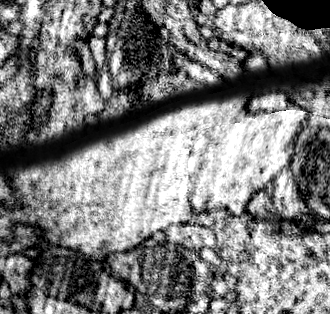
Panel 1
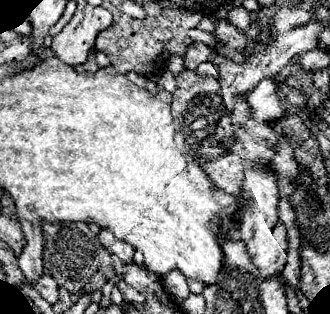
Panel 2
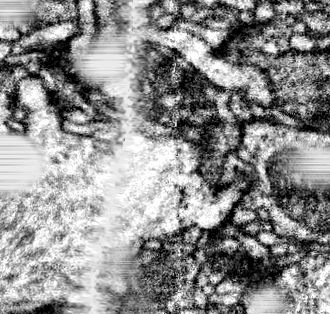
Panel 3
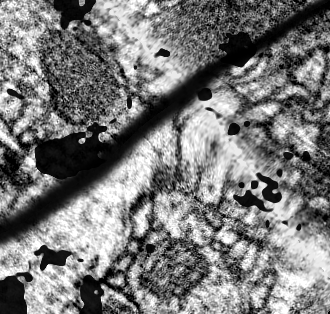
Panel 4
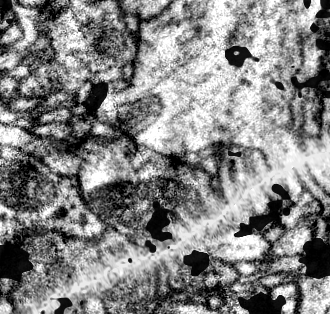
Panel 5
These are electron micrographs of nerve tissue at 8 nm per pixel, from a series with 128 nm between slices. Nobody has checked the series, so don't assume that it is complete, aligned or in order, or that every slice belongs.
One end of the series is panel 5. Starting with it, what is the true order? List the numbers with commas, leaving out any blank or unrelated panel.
5, 3, 2, 1, 4

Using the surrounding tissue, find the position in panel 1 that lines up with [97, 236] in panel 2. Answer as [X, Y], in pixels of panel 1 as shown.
[173, 240]

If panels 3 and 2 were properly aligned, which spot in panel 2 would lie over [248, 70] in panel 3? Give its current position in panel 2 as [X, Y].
[273, 147]

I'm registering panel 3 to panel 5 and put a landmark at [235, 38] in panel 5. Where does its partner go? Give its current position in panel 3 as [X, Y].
[37, 241]

